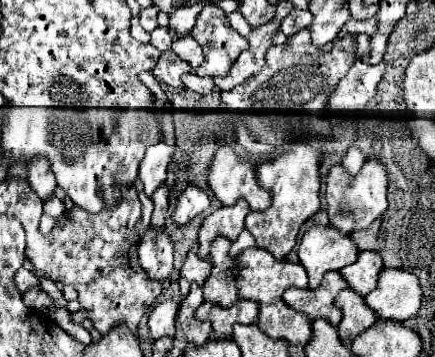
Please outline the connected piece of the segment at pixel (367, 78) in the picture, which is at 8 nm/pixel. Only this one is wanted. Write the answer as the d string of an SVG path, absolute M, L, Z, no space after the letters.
M369 57L357 59L345 77L337 83L335 91L329 97L327 109L331 111L361 111L367 101L375 95L375 89L383 77L383 63L369 65Z

